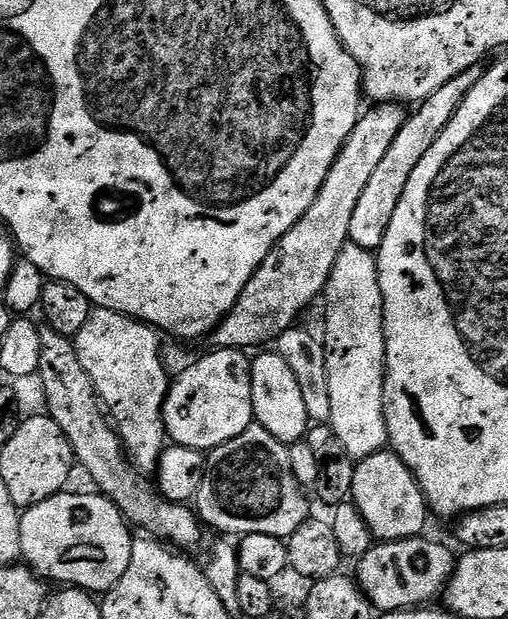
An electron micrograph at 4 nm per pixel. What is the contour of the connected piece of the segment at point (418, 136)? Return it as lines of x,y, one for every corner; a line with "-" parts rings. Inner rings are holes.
479,66
458,73
458,77
454,77
454,81
446,81
446,85
442,85
442,89
438,89
438,93
425,99
409,114
398,137
394,137
394,145
390,145
390,149
386,153
386,157
382,157
378,169
374,169
362,197
358,197
358,205
354,205
348,234
351,243
373,253
379,251
382,241
386,237
386,229
390,229
390,221
394,221
394,209
398,209
398,201
402,201
402,192
406,189
406,181
410,181
410,173
414,173
418,161
422,161
422,157
426,157
430,145
434,145
434,141
438,141
442,129
446,129
446,125
450,125
454,113
462,105
462,101
470,93
470,89
474,89
474,85
478,85
481,74

